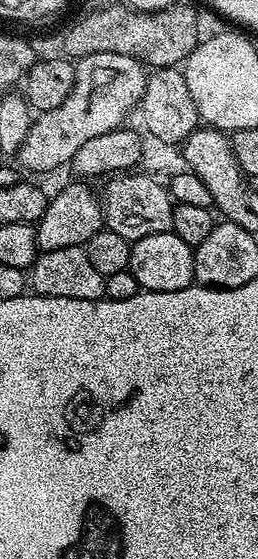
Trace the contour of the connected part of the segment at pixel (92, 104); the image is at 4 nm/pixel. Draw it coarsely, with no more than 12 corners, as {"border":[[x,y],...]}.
{"border":[[77,59],[64,104],[35,117],[17,165],[58,170],[141,103],[147,67]]}

